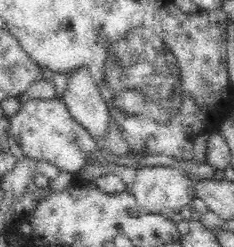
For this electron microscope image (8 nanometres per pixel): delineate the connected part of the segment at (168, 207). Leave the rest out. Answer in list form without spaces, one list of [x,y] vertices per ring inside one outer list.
[[[141,167],[137,169],[131,195],[145,212],[171,218],[193,202],[192,182],[174,167]]]

